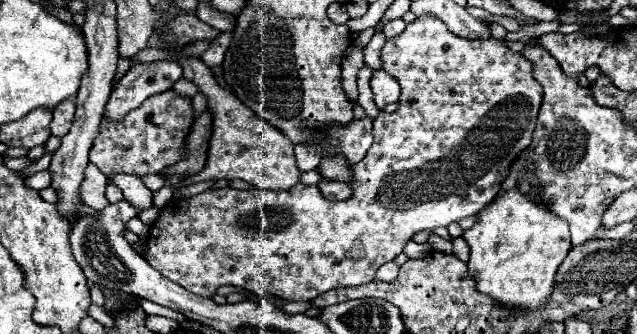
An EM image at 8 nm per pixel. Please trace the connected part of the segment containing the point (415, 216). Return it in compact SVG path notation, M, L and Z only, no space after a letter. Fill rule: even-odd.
M419 16L417 20L407 24L403 34L387 40L387 44L383 46L381 58L383 58L383 70L387 74L391 74L401 86L401 96L399 96L401 106L399 106L399 110L395 110L391 114L379 112L379 116L373 120L375 140L373 140L369 152L365 154L365 158L361 162L357 162L355 166L351 166L349 186L351 186L353 194L347 200L341 200L341 202L325 200L317 192L317 186L307 186L307 184L297 184L295 188L283 190L277 194L269 192L269 190L261 190L261 188L249 188L249 190L221 188L221 190L207 190L203 194L197 194L197 196L185 198L185 200L173 198L161 210L157 222L151 226L151 236L147 238L147 246L143 252L145 260L157 272L161 272L165 278L169 278L169 280L177 282L179 286L183 286L185 290L199 294L199 296L205 296L205 298L211 298L219 286L231 284L231 286L237 286L237 288L243 288L243 290L249 290L255 294L279 296L283 300L311 300L311 298L317 298L319 294L333 290L333 288L361 286L361 284L371 282L375 278L377 268L381 264L393 260L397 254L401 254L401 250L405 248L405 244L411 240L411 236L415 232L433 230L437 226L449 226L451 222L459 222L461 218L473 216L479 210L483 210L497 196L511 162L519 156L521 150L525 150L531 144L531 134L535 128L535 118L537 118L537 112L541 106L541 96L543 96L541 84L533 78L533 64L521 52L509 50L503 40L495 40L495 38L467 40L467 38L455 36L435 16Z

